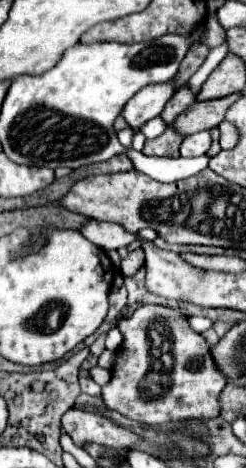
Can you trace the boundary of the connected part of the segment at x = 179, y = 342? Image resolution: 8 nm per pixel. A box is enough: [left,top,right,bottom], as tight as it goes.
[103,305,227,425]

